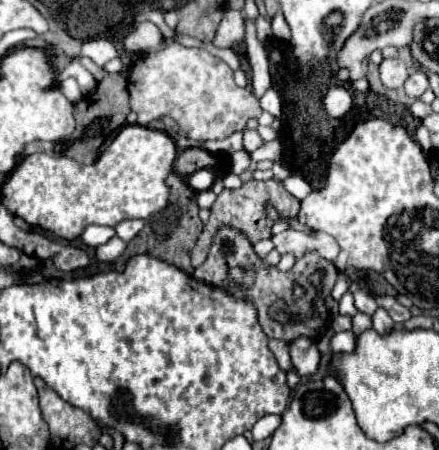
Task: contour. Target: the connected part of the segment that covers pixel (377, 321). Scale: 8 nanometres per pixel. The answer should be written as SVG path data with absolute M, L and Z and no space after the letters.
M379 308L379 312L375 312L375 316L373 316L373 330L375 332L379 332L379 334L389 334L389 332L393 332L395 330L395 322L391 320L391 316L383 310L383 308Z

